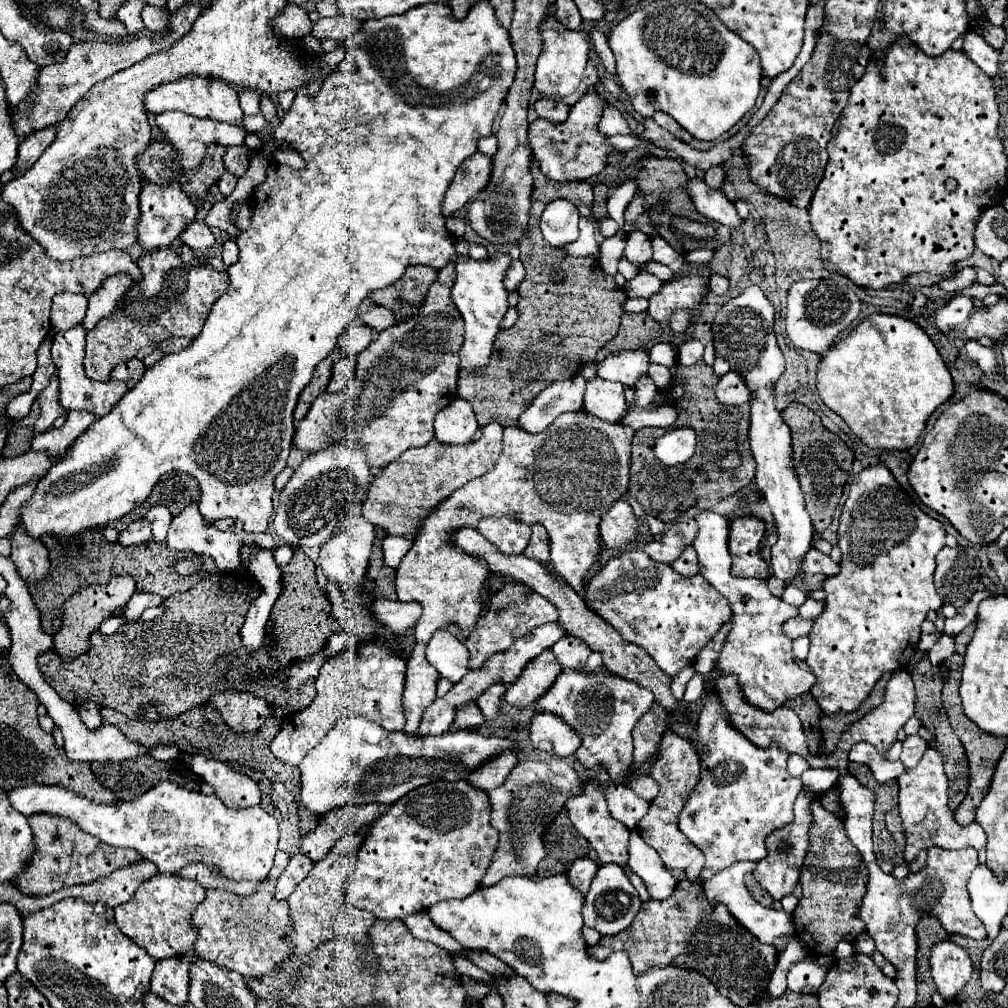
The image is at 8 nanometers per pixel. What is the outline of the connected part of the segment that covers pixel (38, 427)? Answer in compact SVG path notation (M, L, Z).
M53 375L51 383L39 393L37 401L41 405L41 415L35 421L33 431L35 433L43 433L43 431L53 427L53 423L55 423L55 419L59 415L65 413L65 409L61 409L61 405L59 405L59 379L57 379L57 375Z

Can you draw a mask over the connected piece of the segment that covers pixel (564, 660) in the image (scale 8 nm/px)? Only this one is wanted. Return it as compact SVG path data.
M565 635L561 641L557 641L553 651L557 661L561 661L563 669L579 669L581 665L585 665L585 659L589 659L591 655L587 643L573 635Z

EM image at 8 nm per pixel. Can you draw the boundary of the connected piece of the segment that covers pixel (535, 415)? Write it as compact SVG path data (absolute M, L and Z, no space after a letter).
M581 375L551 383L545 391L541 391L541 395L537 395L537 399L533 399L527 411L519 417L519 427L529 433L545 431L561 413L581 409L583 393L585 379Z

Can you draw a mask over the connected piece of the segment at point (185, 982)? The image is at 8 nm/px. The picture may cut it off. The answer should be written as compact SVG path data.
M173 957L157 961L153 977L151 977L151 991L161 995L167 1003L185 1005L187 1003L187 989L189 989L189 957Z

